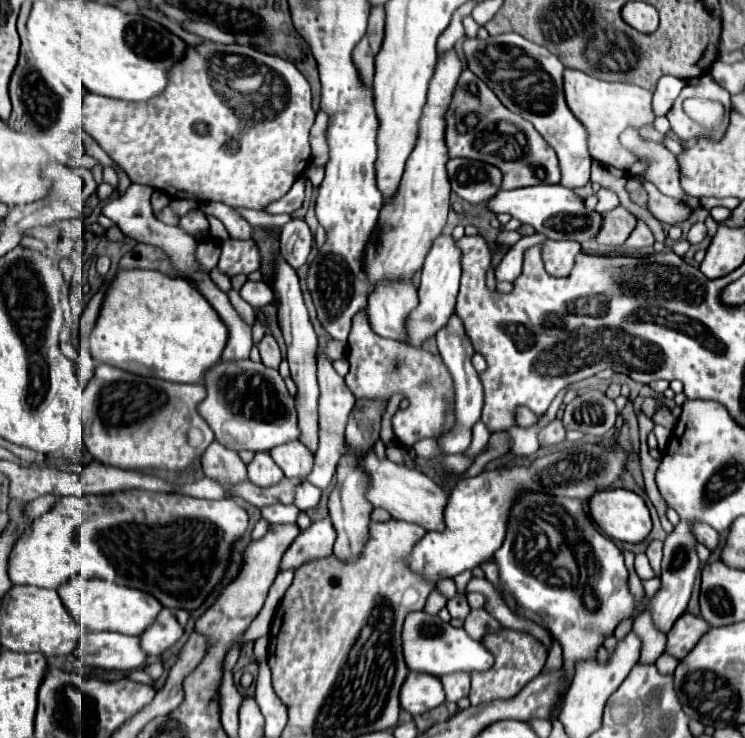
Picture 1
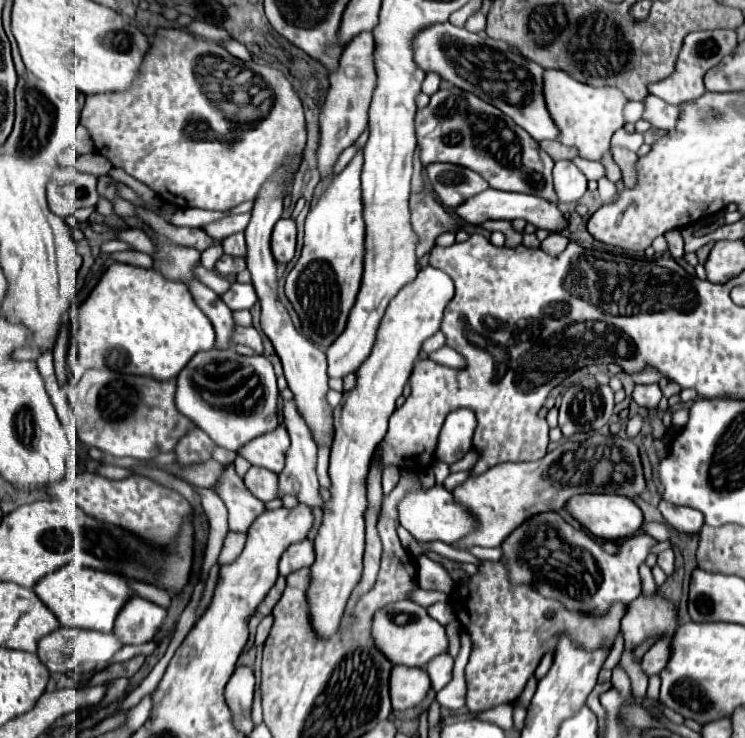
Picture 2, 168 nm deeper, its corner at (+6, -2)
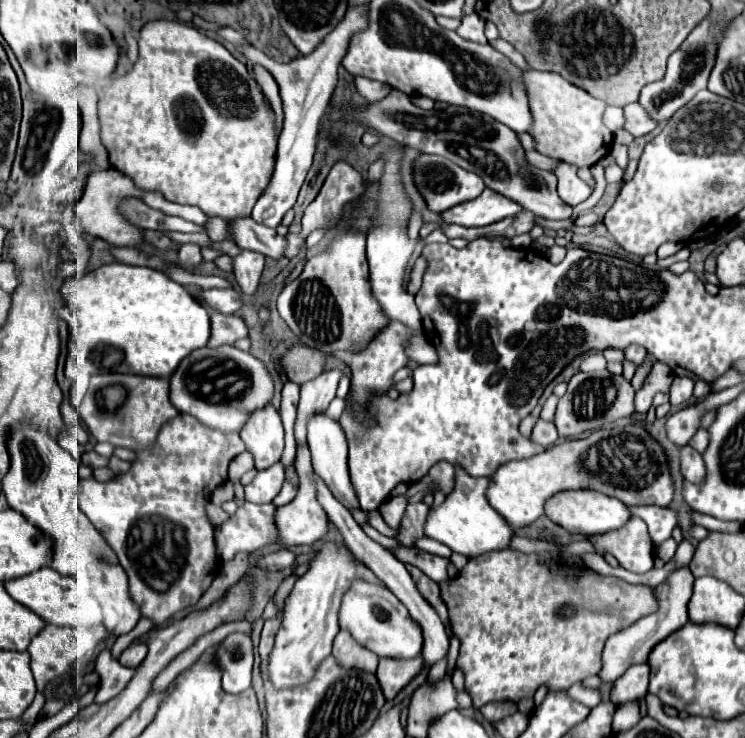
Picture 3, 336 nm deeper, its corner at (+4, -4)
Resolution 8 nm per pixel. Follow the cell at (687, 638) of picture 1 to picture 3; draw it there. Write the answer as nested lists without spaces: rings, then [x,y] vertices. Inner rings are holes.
[[[640,663],[632,665],[618,681],[614,681],[612,689],[612,703],[620,705],[626,701],[638,701],[648,693],[648,679],[650,679],[650,665]]]

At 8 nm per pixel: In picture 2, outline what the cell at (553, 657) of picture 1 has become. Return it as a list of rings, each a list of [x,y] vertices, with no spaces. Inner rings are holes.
[[[532,677],[532,679],[528,681],[528,685],[526,685],[526,689],[524,689],[520,697],[518,697],[518,701],[516,701],[516,703],[518,703],[520,707],[527,708],[532,699],[532,695],[534,695],[534,691],[536,691],[536,679]]]

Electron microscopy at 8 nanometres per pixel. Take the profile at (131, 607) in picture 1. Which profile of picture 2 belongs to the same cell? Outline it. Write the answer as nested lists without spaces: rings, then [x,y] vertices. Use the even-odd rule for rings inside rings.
[[[68,563],[66,567],[60,567],[54,573],[42,577],[32,587],[32,591],[54,613],[54,617],[60,621],[60,625],[94,629],[94,631],[102,631],[102,633],[112,631],[118,611],[134,595],[124,577],[120,577],[116,573],[106,573],[100,569],[76,567],[74,563]]]

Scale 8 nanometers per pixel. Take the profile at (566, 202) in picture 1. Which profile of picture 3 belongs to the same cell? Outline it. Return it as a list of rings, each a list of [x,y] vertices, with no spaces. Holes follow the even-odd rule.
[[[484,189],[482,195],[476,197],[472,203],[462,203],[460,207],[450,207],[448,211],[444,211],[442,219],[444,223],[456,223],[464,227],[484,227],[506,217],[518,215],[520,211],[522,207],[516,201],[496,191]]]

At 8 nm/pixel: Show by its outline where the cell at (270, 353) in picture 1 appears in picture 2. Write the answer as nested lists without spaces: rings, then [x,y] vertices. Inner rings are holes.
[[[240,327],[234,329],[234,345],[248,345],[252,347],[256,353],[262,353],[262,337],[254,327]]]

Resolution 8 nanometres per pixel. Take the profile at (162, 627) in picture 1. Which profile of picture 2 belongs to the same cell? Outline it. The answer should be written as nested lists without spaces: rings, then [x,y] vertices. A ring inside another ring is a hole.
[[[140,595],[134,601],[126,601],[122,613],[114,621],[112,633],[122,641],[122,645],[140,645],[156,637],[160,625],[164,623],[166,609],[142,599]]]

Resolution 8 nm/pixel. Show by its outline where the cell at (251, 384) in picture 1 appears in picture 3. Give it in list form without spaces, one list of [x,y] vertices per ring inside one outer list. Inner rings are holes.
[[[236,347],[194,351],[180,363],[170,379],[170,401],[180,413],[196,417],[202,425],[222,433],[240,433],[250,415],[272,403],[274,379],[264,365],[250,353]]]

